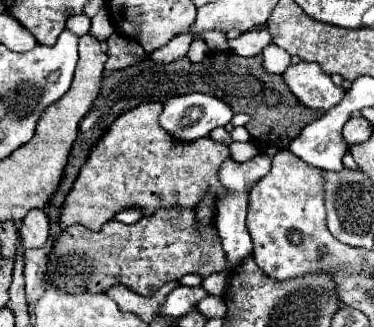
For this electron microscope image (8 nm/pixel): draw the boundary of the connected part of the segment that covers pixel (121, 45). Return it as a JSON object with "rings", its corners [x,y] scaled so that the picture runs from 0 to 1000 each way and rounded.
{"rings":[[[313,98],[286,122],[286,171],[291,171],[291,183],[281,190],[286,220],[356,202],[393,177],[388,153],[361,122],[345,122]]]}

